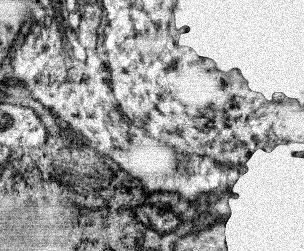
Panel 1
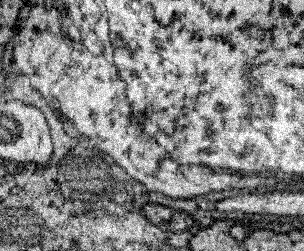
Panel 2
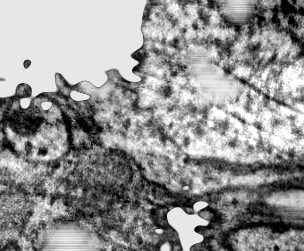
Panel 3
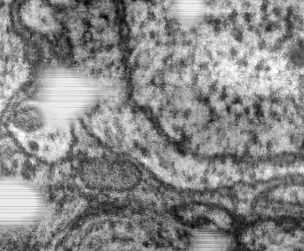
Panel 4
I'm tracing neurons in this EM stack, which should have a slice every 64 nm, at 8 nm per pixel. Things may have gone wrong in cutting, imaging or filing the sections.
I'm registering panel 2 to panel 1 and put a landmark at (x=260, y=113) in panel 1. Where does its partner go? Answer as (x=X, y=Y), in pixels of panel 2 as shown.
(x=258, y=112)

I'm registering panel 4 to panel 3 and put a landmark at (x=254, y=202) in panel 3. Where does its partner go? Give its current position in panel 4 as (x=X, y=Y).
(x=252, y=199)

